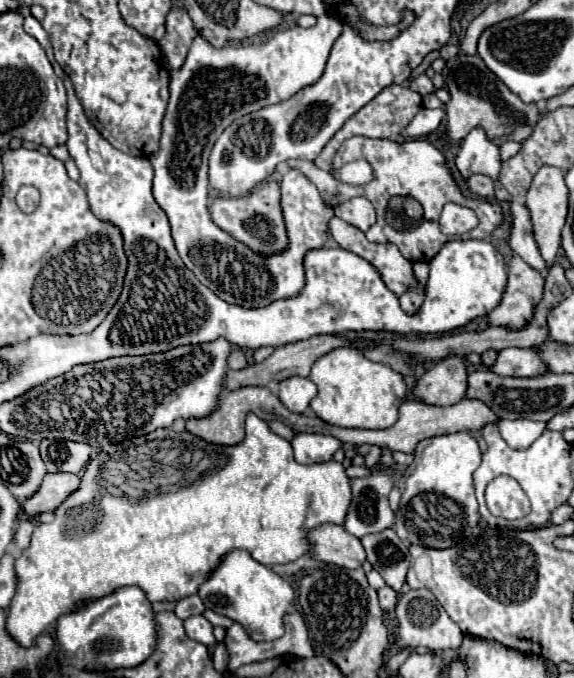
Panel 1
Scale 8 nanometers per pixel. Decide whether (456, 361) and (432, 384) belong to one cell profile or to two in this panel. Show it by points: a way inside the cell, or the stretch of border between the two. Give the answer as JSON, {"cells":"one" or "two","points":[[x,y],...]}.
{"cells":"one","points":[[441,368]]}

